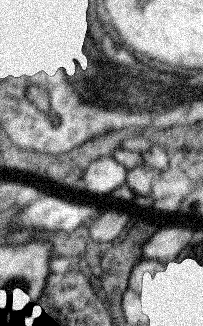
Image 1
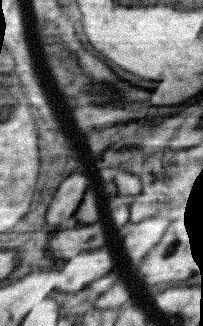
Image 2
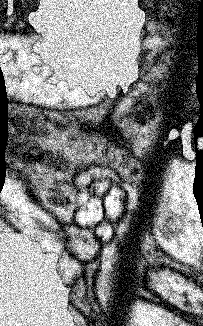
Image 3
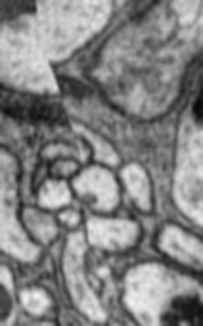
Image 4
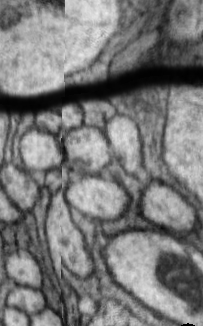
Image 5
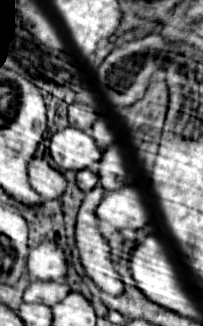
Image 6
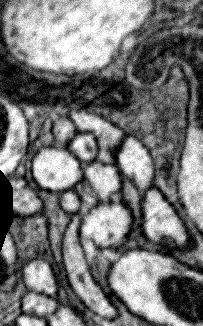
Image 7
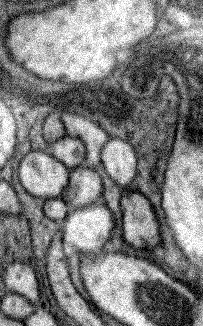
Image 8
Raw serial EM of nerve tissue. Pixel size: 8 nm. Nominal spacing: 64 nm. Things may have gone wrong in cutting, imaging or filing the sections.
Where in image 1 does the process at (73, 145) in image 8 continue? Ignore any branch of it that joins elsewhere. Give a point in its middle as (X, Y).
(103, 176)

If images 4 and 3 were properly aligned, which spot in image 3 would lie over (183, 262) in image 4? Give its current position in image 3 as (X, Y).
(162, 296)

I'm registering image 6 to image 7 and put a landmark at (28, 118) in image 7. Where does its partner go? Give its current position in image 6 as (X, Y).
(46, 96)

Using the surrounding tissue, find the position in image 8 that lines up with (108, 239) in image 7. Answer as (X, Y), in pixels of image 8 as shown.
(94, 247)

